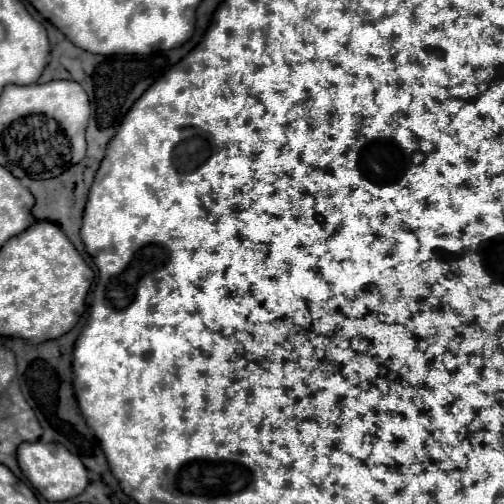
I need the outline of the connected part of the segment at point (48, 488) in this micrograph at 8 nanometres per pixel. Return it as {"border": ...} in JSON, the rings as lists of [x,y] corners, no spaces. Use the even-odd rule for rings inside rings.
{"border":[[[39,440],[21,442],[17,448],[17,462],[19,462],[19,468],[25,474],[25,478],[49,502],[63,502],[63,500],[75,498],[85,490],[85,486],[89,482],[87,468],[83,466],[81,458],[71,454],[65,446],[61,446],[57,442],[51,442],[51,444],[45,444]]]}

